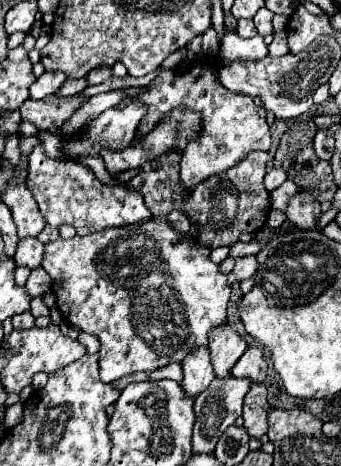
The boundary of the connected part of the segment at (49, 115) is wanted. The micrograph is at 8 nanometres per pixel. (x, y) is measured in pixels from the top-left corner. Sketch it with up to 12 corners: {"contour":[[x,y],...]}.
{"contour":[[51,95],[23,101],[19,113],[37,129],[67,121],[81,103]]}

